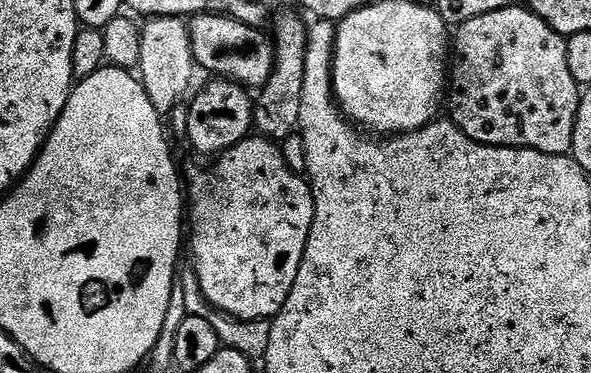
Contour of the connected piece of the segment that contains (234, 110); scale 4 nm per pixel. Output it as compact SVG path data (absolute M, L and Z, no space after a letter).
M220 77L212 80L197 96L192 96L193 104L189 107L189 143L201 155L213 155L212 157L220 157L220 155L234 147L239 141L250 138L251 132L254 130L254 96L242 84L235 83L231 79L223 79Z

